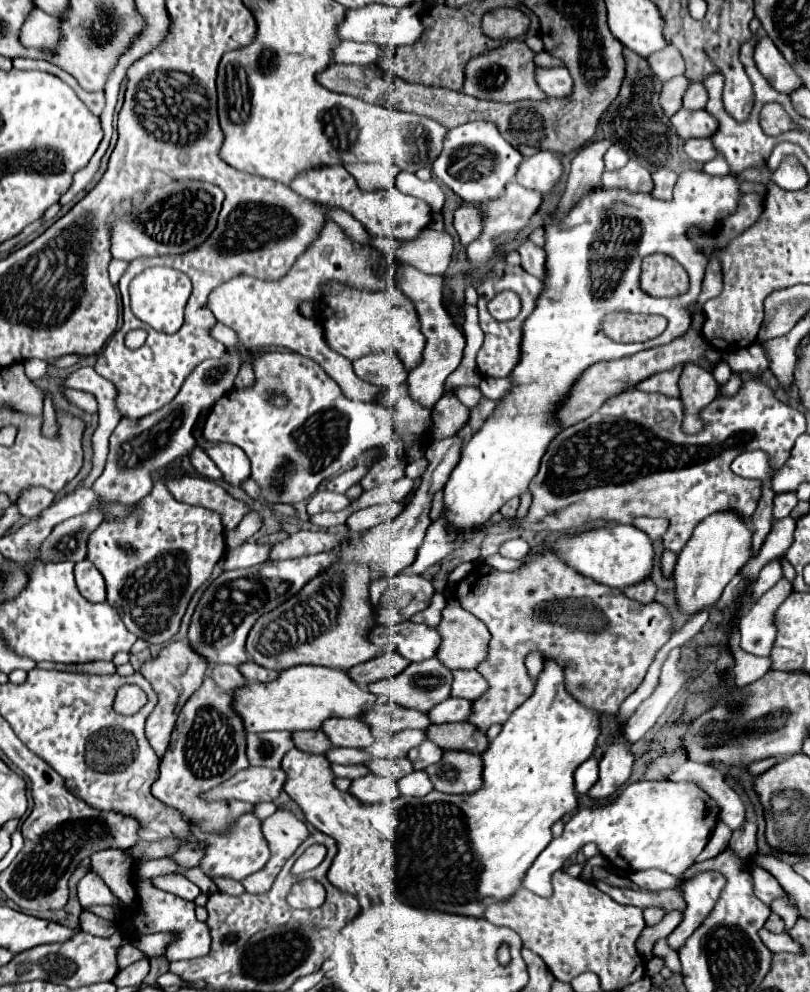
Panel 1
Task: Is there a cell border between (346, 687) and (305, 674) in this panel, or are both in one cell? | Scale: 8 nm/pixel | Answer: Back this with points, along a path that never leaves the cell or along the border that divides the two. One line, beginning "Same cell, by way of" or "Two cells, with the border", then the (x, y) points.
Same cell, by way of (326, 683)

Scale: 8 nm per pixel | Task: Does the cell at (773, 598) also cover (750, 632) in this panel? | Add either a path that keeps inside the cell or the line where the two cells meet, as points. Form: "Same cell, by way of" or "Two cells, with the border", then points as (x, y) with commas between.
Same cell, by way of (758, 615)

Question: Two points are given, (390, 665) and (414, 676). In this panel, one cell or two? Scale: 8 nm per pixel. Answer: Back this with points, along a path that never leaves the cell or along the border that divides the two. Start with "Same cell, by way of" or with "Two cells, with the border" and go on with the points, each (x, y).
Two cells, with the border (367, 689), (371, 683), (390, 679), (403, 673), (412, 662)

